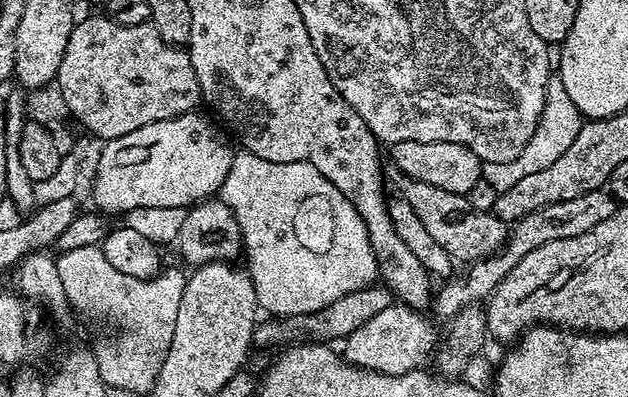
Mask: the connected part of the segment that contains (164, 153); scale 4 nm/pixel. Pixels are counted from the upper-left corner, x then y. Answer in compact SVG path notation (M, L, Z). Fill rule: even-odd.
M192 111L167 121L152 122L133 133L108 140L97 159L93 181L94 205L102 214L124 215L139 207L186 207L212 198L223 188L231 169L235 151L232 142L223 135L224 130L213 125L207 118Z

